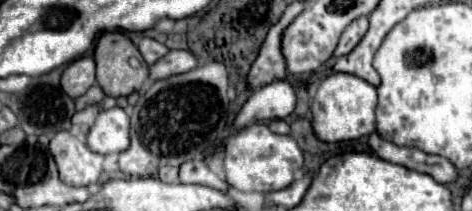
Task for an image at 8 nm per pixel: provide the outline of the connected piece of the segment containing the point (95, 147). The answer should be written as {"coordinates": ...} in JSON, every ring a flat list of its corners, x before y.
{"coordinates":[[123,108,99,112,93,128,87,134,87,146,97,154,113,154,129,148,129,116]]}

